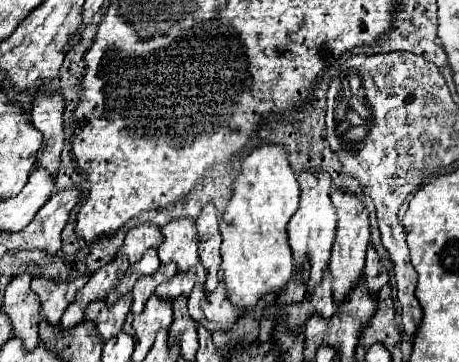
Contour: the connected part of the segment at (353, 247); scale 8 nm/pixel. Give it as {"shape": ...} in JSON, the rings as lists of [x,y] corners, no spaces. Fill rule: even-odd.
{"shape":[[[334,188],[332,194],[332,204],[338,212],[338,226],[336,226],[336,238],[332,244],[332,256],[330,256],[330,272],[334,278],[334,300],[336,306],[340,306],[340,302],[348,296],[350,288],[356,286],[358,278],[362,276],[362,268],[364,268],[364,256],[366,256],[366,248],[370,242],[370,220],[368,220],[368,210],[366,206],[360,202],[360,198],[356,198],[356,194],[344,190],[344,188]]]}

